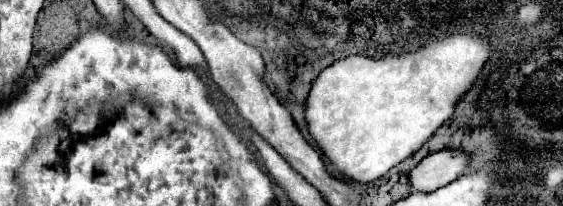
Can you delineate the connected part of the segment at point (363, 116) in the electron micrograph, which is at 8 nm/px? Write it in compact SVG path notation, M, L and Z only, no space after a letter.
M470 32L450 34L442 40L428 40L416 52L386 54L382 58L372 56L348 56L332 66L324 68L314 80L310 96L306 100L308 130L324 150L324 154L338 166L338 170L352 182L364 184L378 180L390 168L410 158L420 150L430 136L452 116L456 104L472 90L482 66L492 54L490 44Z

